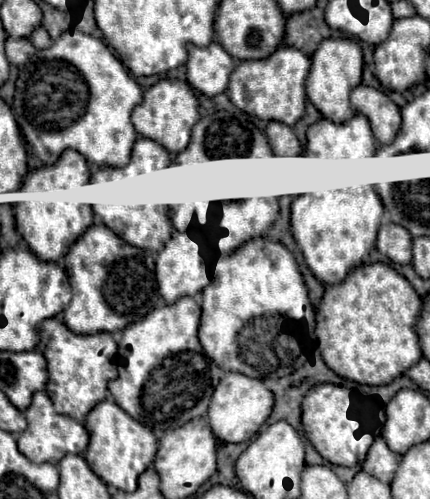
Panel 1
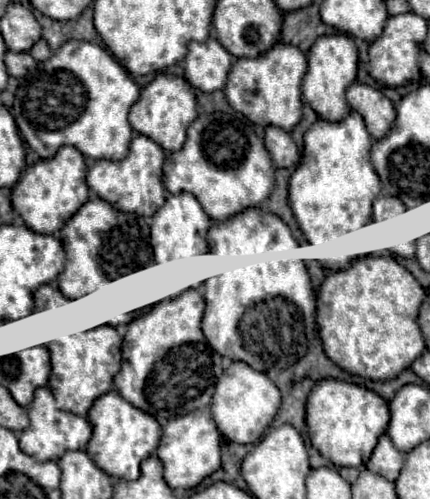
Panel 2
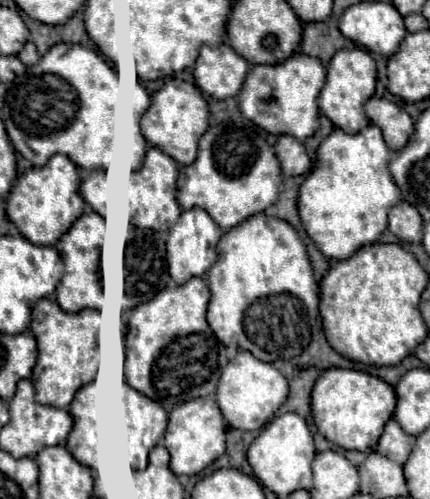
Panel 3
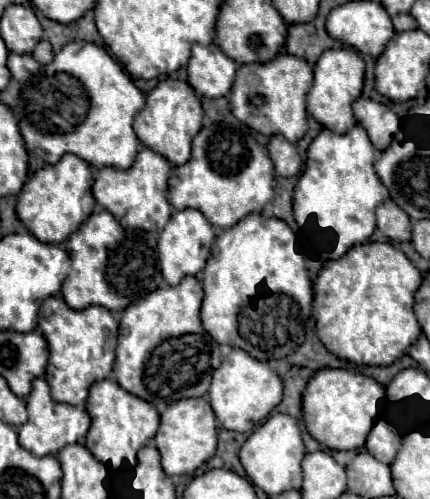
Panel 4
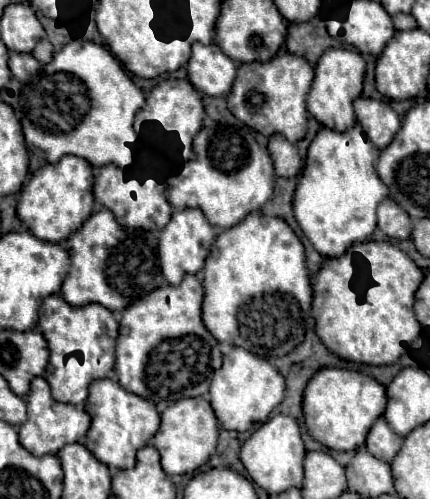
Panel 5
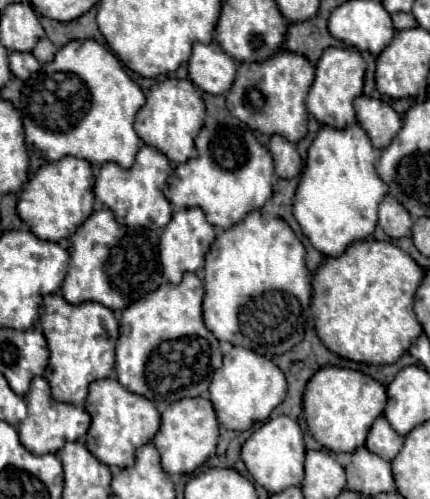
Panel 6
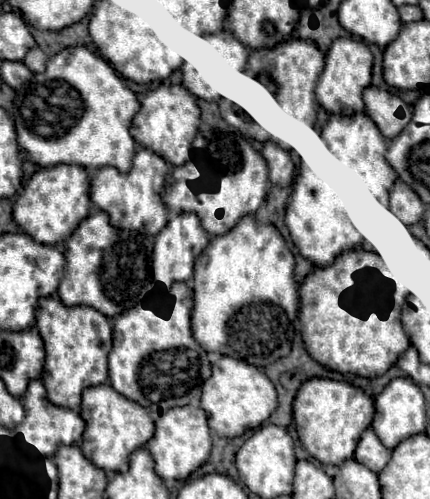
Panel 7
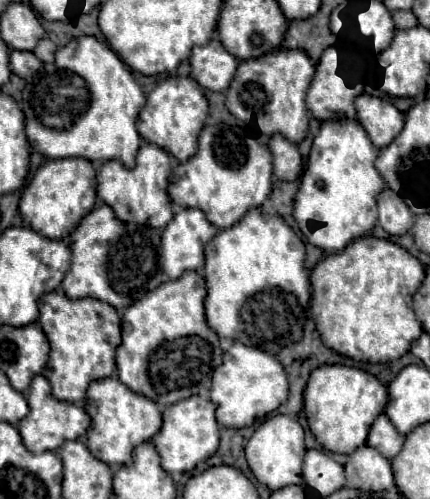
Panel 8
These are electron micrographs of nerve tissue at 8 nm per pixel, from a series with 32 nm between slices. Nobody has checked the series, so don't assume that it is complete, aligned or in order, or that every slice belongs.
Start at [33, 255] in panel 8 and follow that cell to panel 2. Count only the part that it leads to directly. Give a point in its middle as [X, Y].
[16, 261]

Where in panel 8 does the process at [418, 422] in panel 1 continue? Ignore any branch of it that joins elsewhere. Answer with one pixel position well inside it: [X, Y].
[414, 397]

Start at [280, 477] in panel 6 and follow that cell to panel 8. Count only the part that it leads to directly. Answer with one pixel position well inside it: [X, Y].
[275, 452]

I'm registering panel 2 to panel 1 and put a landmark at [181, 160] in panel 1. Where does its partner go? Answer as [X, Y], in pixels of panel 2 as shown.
[176, 160]

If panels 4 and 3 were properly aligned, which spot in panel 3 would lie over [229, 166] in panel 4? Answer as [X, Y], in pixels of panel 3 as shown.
[235, 166]

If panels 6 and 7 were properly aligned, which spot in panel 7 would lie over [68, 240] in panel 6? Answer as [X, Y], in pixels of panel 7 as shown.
[63, 245]

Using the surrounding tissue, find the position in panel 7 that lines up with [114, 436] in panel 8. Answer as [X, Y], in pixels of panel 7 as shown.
[109, 441]

